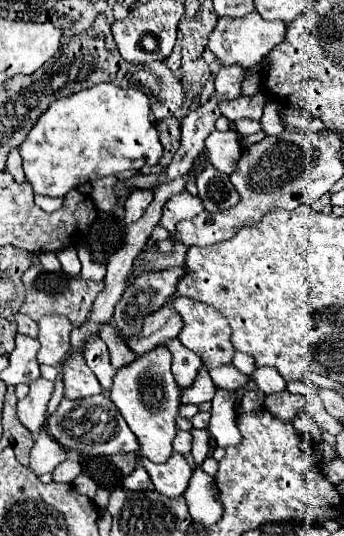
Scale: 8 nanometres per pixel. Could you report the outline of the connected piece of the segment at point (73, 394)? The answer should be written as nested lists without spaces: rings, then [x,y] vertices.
[[[81,353],[65,357],[61,369],[63,369],[63,385],[67,399],[83,399],[101,393],[101,385],[97,377],[93,377],[93,371],[85,365]]]

